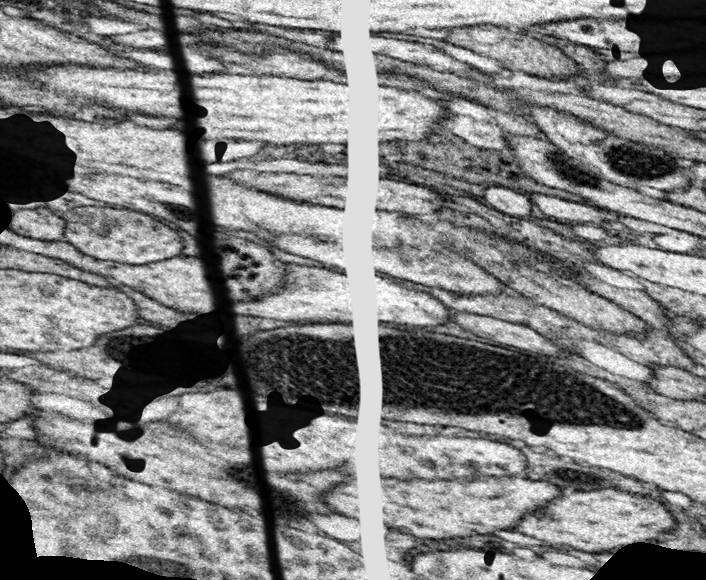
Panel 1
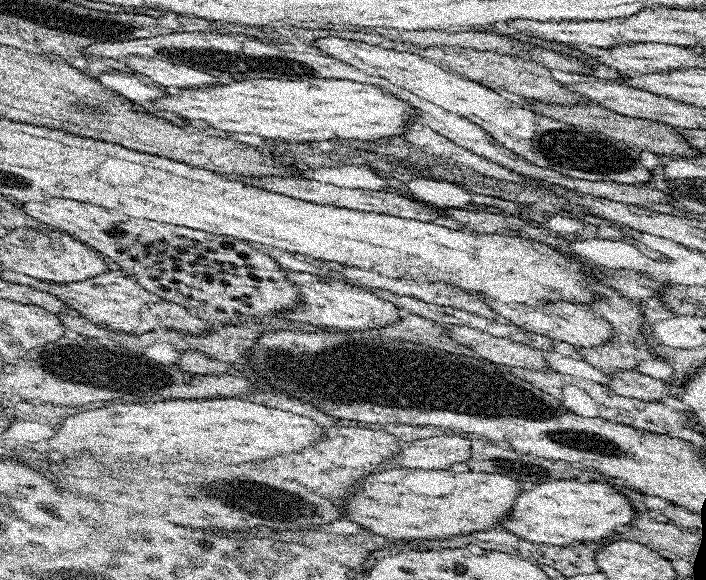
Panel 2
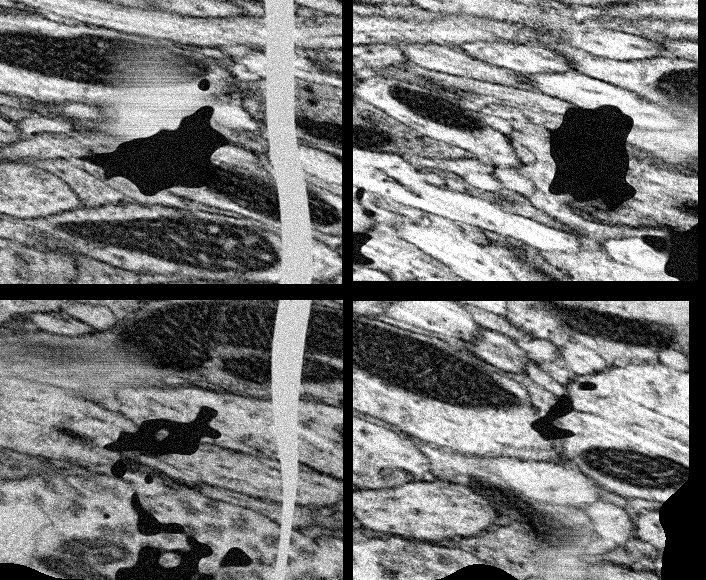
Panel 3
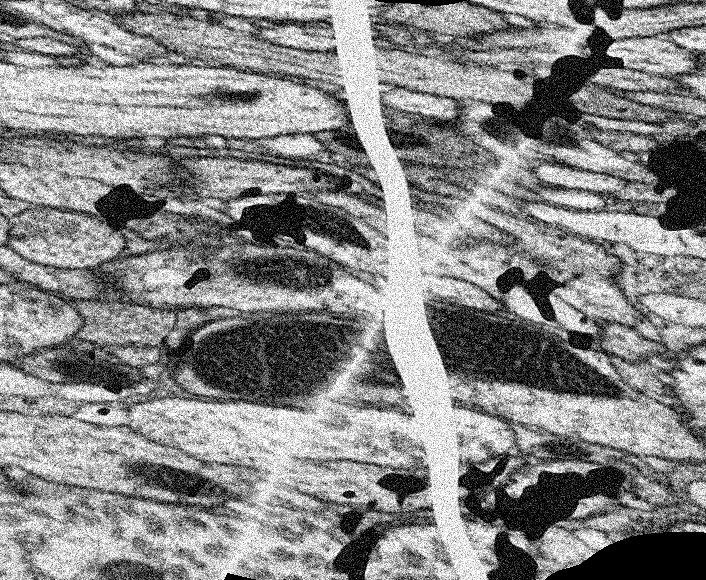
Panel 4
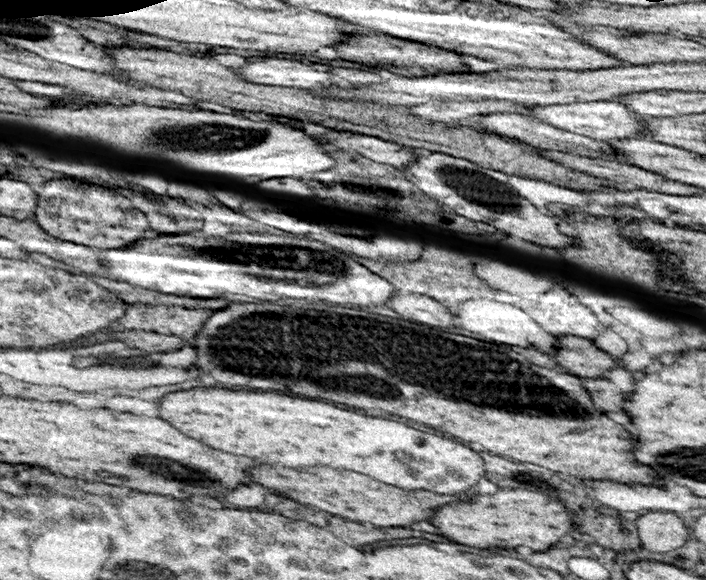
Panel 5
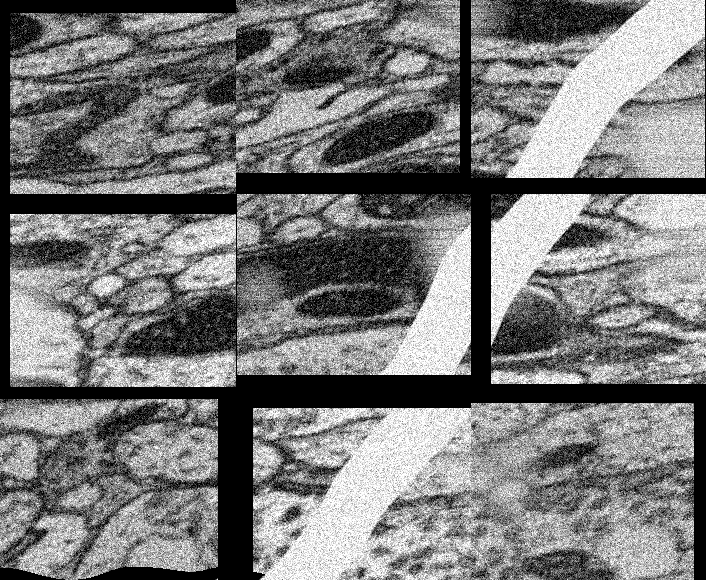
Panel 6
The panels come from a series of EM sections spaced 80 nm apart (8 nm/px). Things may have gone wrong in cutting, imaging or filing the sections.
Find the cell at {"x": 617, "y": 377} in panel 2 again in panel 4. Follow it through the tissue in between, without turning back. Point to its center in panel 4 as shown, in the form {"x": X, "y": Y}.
{"x": 615, "y": 340}

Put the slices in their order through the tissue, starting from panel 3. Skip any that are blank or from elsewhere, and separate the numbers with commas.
3, 6, 5, 4, 1, 2

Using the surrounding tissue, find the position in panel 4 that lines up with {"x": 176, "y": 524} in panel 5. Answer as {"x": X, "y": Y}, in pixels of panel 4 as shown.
{"x": 166, "y": 526}

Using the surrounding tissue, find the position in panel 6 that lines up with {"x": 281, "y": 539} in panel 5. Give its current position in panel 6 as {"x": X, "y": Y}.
{"x": 466, "y": 529}

